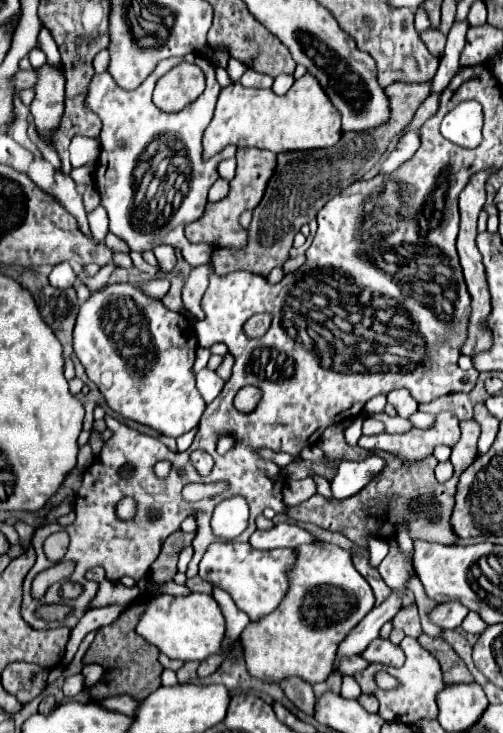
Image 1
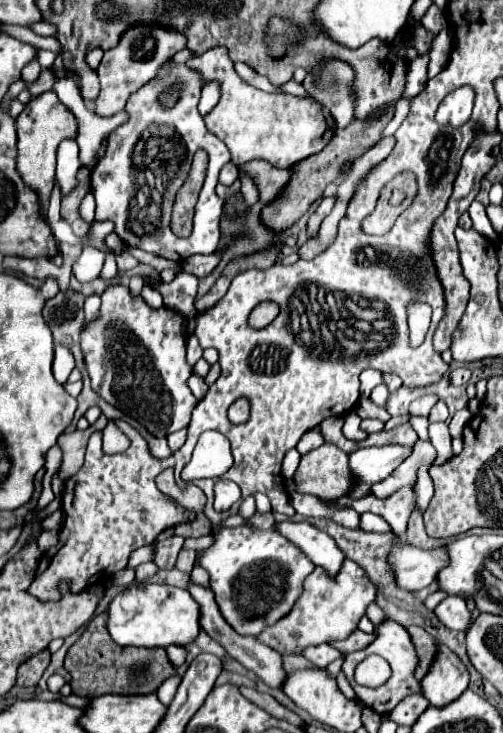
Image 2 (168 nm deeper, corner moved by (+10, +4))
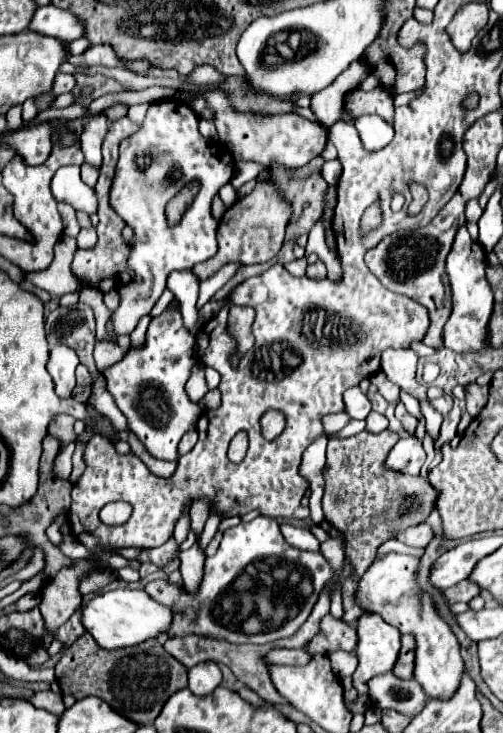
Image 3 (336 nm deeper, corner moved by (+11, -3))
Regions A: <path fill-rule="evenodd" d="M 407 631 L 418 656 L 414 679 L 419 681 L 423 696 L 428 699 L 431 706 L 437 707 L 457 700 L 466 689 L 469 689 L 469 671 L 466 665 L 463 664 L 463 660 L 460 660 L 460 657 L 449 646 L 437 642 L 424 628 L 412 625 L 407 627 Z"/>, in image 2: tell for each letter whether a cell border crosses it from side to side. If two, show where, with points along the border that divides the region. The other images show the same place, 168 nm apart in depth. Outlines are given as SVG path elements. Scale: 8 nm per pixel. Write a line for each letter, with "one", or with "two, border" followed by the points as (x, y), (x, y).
A: two, border (437, 642), (433, 660), (420, 681)

